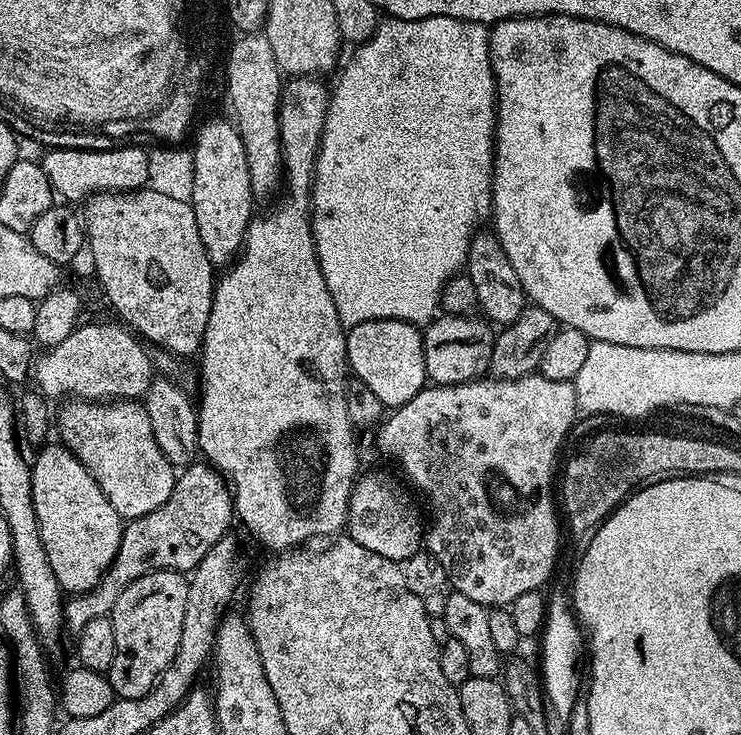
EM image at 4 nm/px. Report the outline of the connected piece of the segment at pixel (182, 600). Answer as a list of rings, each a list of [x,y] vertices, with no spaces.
[[[151,572],[126,586],[122,594],[118,594],[118,602],[114,602],[112,625],[114,626],[114,642],[118,650],[114,650],[114,666],[106,673],[110,686],[121,700],[142,698],[156,684],[157,678],[170,666],[174,654],[178,654],[178,646],[182,642],[182,618],[186,618],[186,594],[188,580],[182,572]]]

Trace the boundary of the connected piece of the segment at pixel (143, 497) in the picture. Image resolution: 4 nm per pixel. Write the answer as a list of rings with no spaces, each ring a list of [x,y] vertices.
[[[69,399],[68,404],[60,412],[59,443],[69,448],[86,466],[88,473],[98,482],[98,486],[106,494],[110,506],[125,521],[142,518],[142,514],[150,514],[150,510],[158,510],[162,502],[170,498],[176,485],[177,469],[158,450],[158,442],[154,438],[154,430],[150,426],[150,418],[146,414],[143,403],[136,400],[110,400],[97,402],[95,400]]]

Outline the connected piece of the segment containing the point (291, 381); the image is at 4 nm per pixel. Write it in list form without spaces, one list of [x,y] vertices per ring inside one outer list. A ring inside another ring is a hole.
[[[297,76],[283,85],[280,149],[284,152],[286,191],[273,212],[257,215],[248,225],[244,247],[225,271],[229,272],[215,281],[210,318],[198,356],[201,376],[196,443],[203,459],[217,472],[226,474],[234,493],[235,519],[248,524],[257,542],[272,554],[299,549],[315,536],[335,537],[345,531],[352,486],[358,476],[356,467],[360,464],[355,448],[357,429],[348,409],[346,328],[340,323],[334,298],[326,286],[312,233],[310,193],[330,101],[329,85],[322,81]]]

